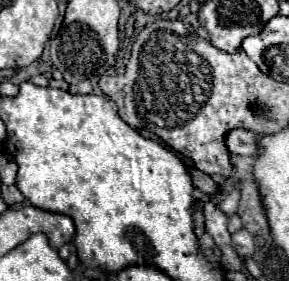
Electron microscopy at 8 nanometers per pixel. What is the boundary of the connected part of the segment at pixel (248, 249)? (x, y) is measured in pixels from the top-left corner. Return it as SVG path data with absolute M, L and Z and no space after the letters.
M238 230L236 234L232 234L232 246L240 256L252 256L254 254L254 238L248 230Z

